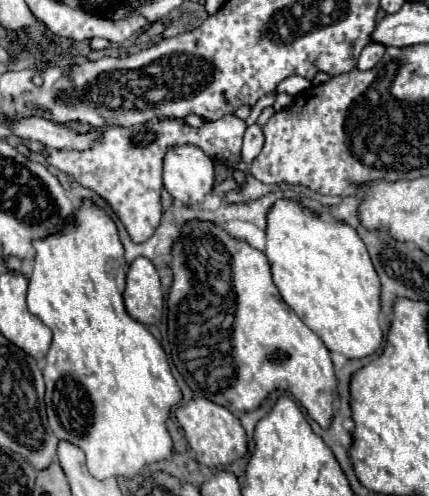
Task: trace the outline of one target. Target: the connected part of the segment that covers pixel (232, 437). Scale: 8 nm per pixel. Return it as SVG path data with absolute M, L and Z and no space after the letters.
M195 398L195 400L179 406L177 420L179 420L181 428L185 430L185 438L187 438L189 446L195 452L195 460L201 466L215 470L215 468L221 468L229 462L235 462L247 454L249 442L247 442L247 434L241 426L239 418L235 414L231 414L227 408L215 404L207 398Z

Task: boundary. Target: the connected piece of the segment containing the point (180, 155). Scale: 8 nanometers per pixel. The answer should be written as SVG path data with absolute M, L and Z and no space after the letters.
M195 146L171 148L165 156L163 186L175 202L183 206L199 206L213 190L213 160Z

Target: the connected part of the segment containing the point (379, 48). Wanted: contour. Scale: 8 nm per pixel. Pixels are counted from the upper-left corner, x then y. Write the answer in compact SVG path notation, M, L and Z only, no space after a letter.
M377 42L367 44L363 48L363 52L361 52L361 56L359 56L357 70L371 70L383 58L383 52L385 52L385 46L383 44L377 44Z

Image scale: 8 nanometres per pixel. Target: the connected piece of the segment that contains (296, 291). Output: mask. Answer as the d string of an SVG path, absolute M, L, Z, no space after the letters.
M277 200L275 208L271 208L267 214L265 254L271 264L273 282L279 288L283 300L325 342L331 352L339 352L349 360L359 360L379 350L383 342L383 330L379 326L381 282L363 240L359 240L351 226L337 220L323 222L313 210L301 208L297 200Z

